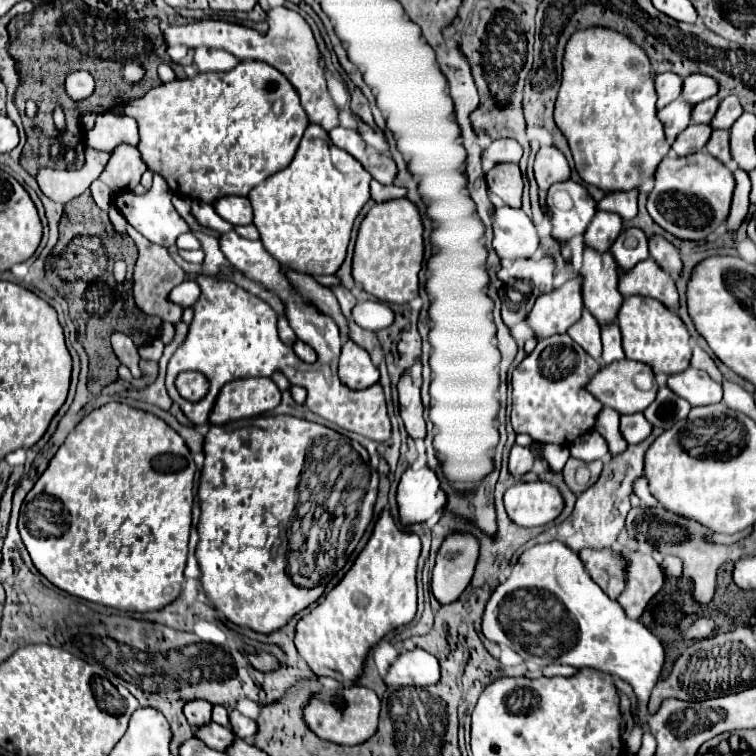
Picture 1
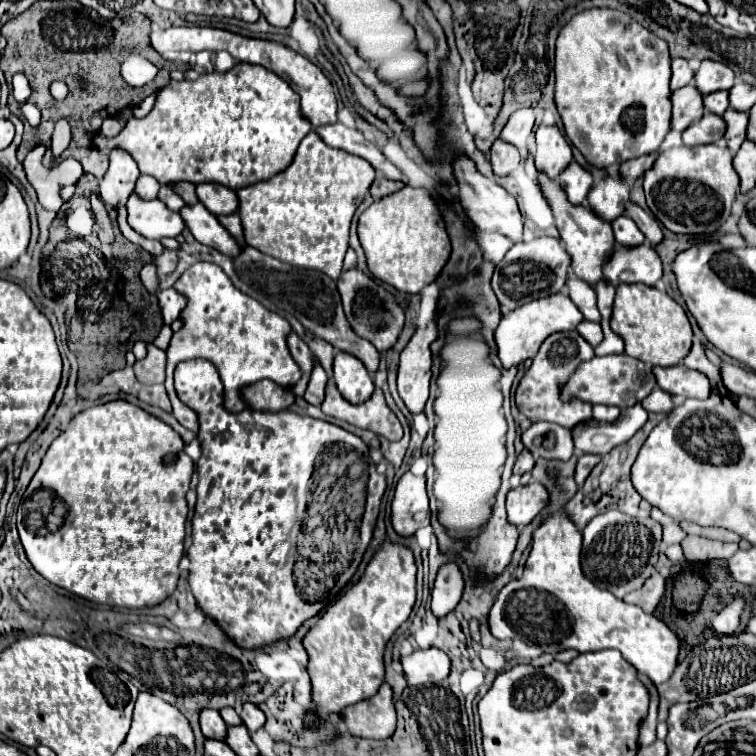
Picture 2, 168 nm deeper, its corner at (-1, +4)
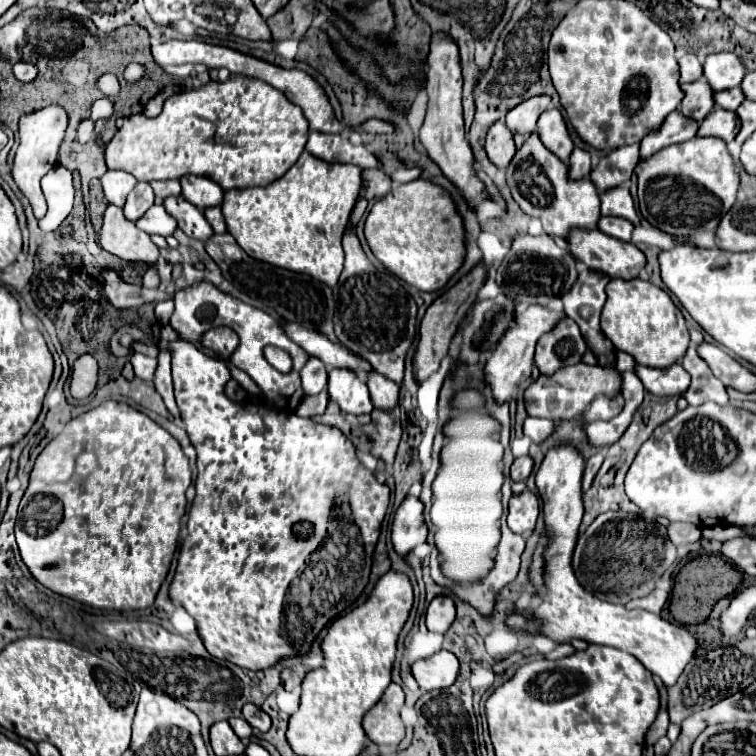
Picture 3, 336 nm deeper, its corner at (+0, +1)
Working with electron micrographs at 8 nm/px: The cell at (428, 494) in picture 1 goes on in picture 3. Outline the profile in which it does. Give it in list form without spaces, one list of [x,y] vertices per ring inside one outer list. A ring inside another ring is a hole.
[[[407,497],[395,513],[393,521],[393,549],[399,557],[405,557],[417,545],[425,543],[427,525],[423,521],[423,503],[415,497]]]

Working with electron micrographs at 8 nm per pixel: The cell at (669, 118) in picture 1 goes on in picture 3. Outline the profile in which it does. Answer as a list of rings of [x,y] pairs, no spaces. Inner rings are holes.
[[[699,79],[695,83],[681,85],[681,89],[685,91],[685,99],[681,101],[679,111],[695,121],[703,121],[703,117],[707,117],[715,107],[711,85],[707,85],[705,79]]]

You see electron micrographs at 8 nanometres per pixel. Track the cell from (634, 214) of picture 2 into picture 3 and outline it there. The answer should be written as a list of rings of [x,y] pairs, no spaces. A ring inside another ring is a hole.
[[[615,187],[607,189],[607,193],[601,193],[601,215],[625,217],[633,225],[639,225],[639,217],[635,213],[629,187]]]

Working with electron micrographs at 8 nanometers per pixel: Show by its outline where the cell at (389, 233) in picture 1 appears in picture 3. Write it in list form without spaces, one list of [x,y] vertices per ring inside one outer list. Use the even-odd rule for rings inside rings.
[[[425,179],[397,185],[373,205],[365,237],[381,263],[421,291],[439,291],[465,261],[465,227],[451,195]]]

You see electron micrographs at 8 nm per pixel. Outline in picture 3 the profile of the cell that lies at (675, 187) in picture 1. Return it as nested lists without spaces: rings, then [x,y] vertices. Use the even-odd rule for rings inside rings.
[[[693,137],[691,141],[661,149],[659,153],[655,153],[655,157],[649,157],[647,161],[639,159],[637,177],[639,177],[639,191],[637,191],[639,213],[653,227],[675,237],[683,237],[693,231],[715,231],[721,217],[733,207],[739,189],[739,175],[735,171],[735,161],[727,151],[725,141],[719,141],[715,137]]]

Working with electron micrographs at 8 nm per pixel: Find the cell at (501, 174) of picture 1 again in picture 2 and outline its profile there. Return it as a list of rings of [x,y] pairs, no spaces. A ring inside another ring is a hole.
[[[496,140],[490,150],[490,162],[496,176],[508,176],[520,164],[520,154],[512,144]]]

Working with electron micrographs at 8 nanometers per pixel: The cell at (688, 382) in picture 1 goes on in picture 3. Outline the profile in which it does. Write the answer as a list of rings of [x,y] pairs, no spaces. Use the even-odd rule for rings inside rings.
[[[673,363],[667,369],[637,365],[635,375],[641,379],[645,391],[649,391],[651,395],[657,395],[657,397],[671,397],[671,395],[685,393],[691,383],[691,377],[681,367],[681,363]]]

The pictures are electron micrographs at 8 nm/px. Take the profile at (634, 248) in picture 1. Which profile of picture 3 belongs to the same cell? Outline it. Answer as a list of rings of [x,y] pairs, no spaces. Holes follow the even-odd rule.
[[[601,217],[599,219],[599,231],[621,239],[621,241],[631,241],[631,231],[633,231],[633,223],[623,219],[623,217]]]

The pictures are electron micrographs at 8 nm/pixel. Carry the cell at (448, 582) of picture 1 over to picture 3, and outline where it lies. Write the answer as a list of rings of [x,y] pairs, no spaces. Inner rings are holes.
[[[447,595],[435,597],[427,607],[425,619],[427,619],[429,631],[445,635],[447,629],[451,627],[451,623],[453,623],[453,619],[455,619],[455,605],[453,605],[451,597],[447,597]]]

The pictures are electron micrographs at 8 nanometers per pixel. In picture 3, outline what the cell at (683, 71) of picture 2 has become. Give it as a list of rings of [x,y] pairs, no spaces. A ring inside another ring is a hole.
[[[693,53],[681,55],[679,67],[681,67],[681,83],[693,83],[703,77],[703,65],[699,63],[697,55],[693,55]]]

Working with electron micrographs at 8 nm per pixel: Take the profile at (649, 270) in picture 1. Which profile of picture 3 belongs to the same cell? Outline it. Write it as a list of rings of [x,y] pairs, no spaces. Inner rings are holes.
[[[571,229],[565,245],[589,269],[607,277],[629,281],[637,277],[637,267],[645,265],[645,255],[633,243],[607,237],[599,229]]]

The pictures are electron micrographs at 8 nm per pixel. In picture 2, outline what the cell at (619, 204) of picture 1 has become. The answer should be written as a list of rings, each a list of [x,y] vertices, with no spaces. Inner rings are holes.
[[[650,154],[650,156],[642,156],[642,158],[636,158],[636,160],[624,162],[620,166],[620,170],[618,170],[620,172],[620,178],[624,178],[624,180],[636,180],[636,178],[644,176],[644,172],[648,168],[652,168],[654,160],[656,160],[656,154]]]

